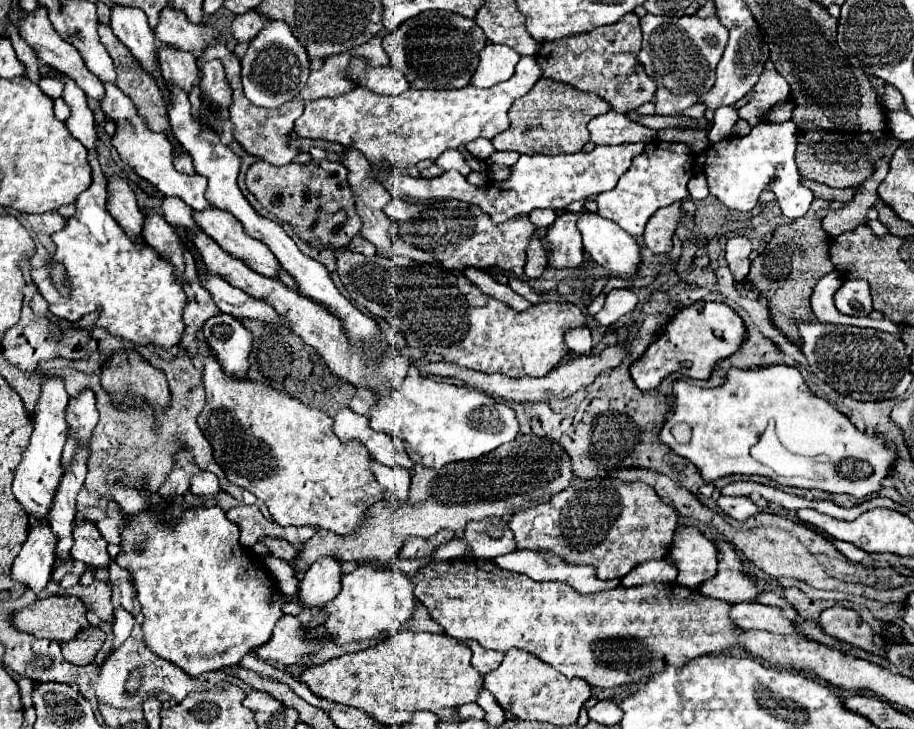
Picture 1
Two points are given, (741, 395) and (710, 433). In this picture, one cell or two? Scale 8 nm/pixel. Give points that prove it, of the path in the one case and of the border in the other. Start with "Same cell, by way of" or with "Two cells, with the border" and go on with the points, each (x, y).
Same cell, by way of (717, 425)

